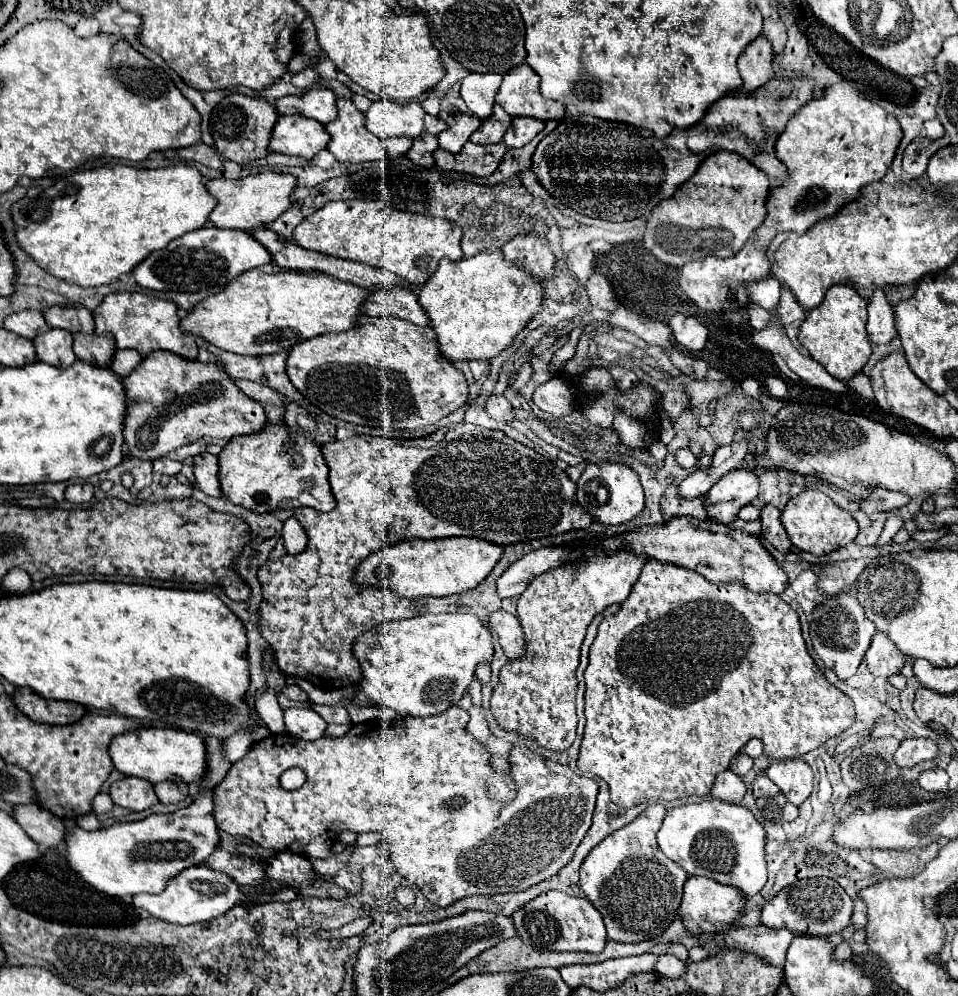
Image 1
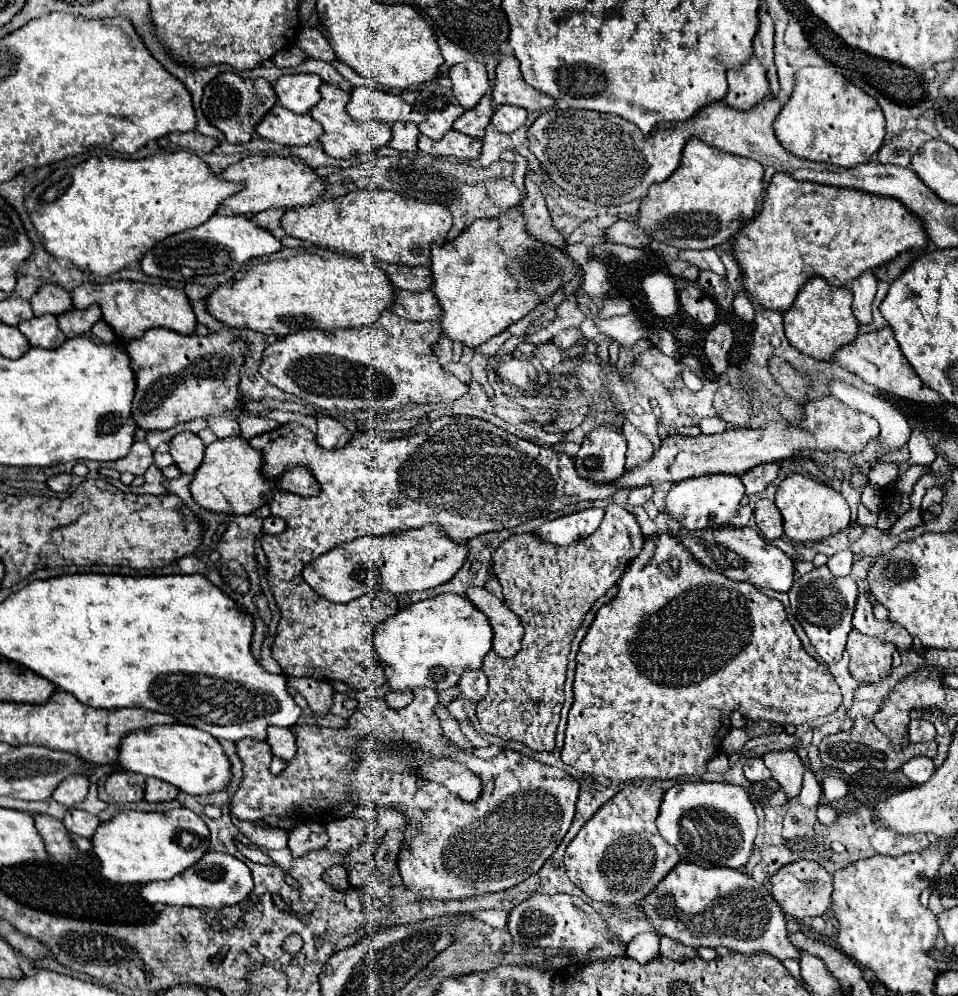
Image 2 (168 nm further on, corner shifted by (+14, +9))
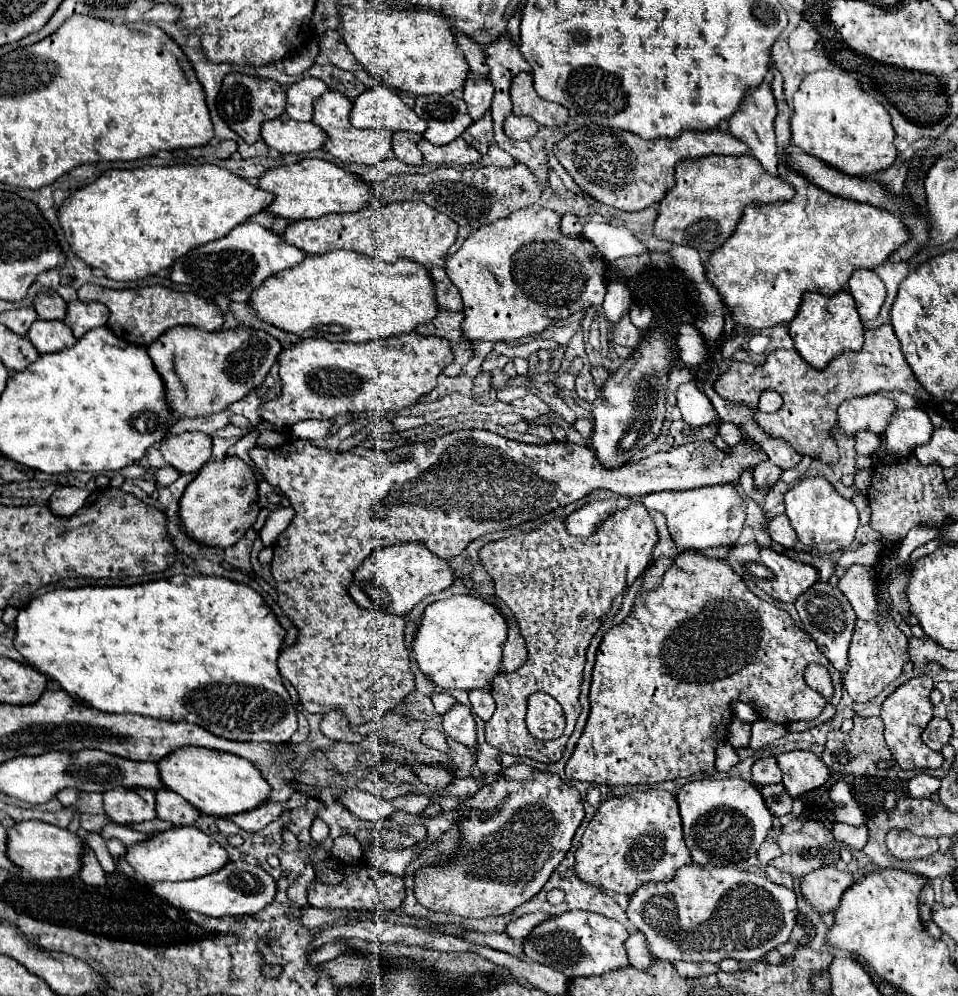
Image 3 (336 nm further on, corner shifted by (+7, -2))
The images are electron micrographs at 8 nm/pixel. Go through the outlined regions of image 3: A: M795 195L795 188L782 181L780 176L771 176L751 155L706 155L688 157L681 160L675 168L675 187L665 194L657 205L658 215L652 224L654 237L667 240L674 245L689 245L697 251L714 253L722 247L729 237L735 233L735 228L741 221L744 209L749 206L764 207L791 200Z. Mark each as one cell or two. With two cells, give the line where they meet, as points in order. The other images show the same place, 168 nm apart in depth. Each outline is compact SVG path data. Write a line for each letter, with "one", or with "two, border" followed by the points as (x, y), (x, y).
A: one

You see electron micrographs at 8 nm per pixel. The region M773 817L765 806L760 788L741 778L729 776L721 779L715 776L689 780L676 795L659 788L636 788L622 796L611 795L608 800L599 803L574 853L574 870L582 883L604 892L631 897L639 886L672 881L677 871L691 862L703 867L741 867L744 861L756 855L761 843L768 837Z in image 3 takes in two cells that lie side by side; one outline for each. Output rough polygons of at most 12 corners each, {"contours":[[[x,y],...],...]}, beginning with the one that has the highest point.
{"contours":[[[741,778],[689,780],[676,801],[692,863],[741,867],[774,815]],[[676,795],[599,803],[576,877],[631,897],[692,857]]]}

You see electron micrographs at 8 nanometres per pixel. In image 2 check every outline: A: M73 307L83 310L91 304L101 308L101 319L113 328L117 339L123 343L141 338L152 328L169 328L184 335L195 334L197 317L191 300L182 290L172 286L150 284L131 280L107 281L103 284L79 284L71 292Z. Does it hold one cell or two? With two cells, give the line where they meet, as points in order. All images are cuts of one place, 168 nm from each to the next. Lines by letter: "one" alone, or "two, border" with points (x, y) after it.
A: one

